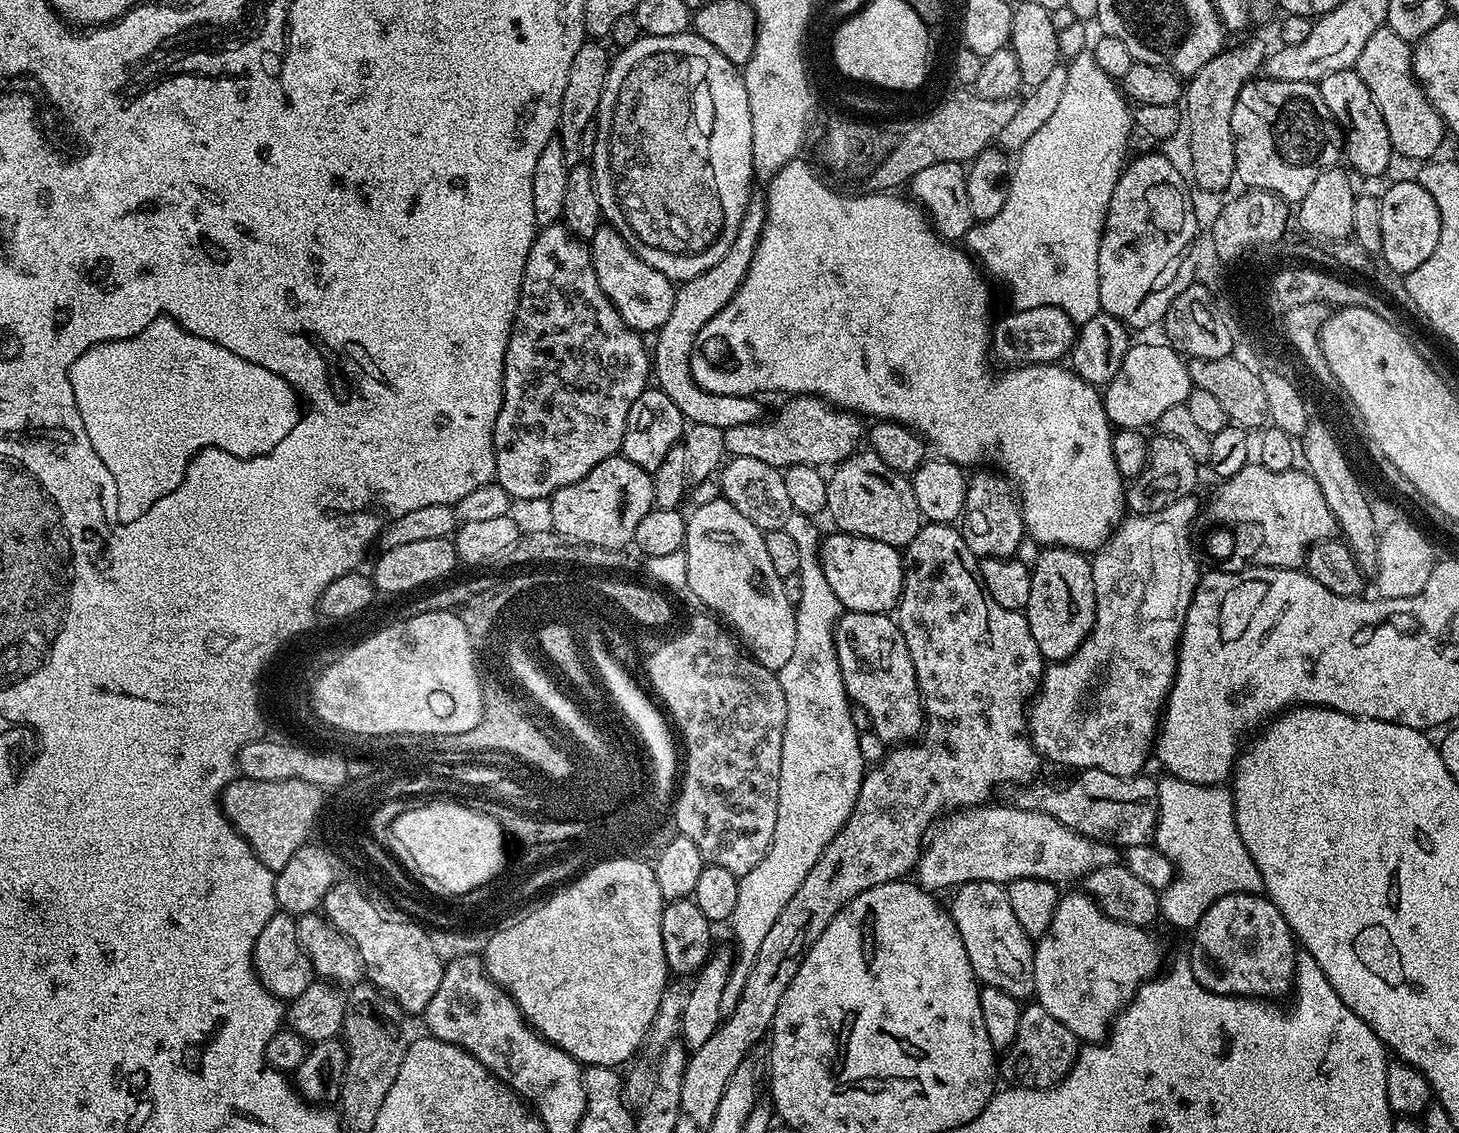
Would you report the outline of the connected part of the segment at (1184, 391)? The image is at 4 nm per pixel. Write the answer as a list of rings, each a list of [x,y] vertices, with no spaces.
[[[1133,343],[1122,358],[1122,366],[1118,366],[1118,374],[1114,374],[1114,378],[1103,389],[1102,399],[1104,401],[1104,412],[1116,428],[1139,428],[1141,430],[1148,430],[1151,424],[1153,427],[1153,425],[1160,421],[1164,411],[1170,410],[1170,406],[1178,406],[1184,403],[1188,399],[1188,395],[1192,393],[1192,379],[1188,373],[1185,357],[1167,343],[1159,343]]]

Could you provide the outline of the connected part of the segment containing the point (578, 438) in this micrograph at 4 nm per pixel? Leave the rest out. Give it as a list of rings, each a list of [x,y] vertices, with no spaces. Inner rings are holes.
[[[563,223],[545,224],[537,231],[534,242],[530,246],[530,254],[526,258],[524,277],[520,287],[520,298],[516,301],[516,317],[508,335],[508,345],[504,355],[504,397],[498,410],[498,418],[494,422],[494,458],[496,459],[495,483],[506,490],[506,494],[516,499],[549,499],[556,491],[571,483],[578,482],[589,474],[600,462],[621,451],[626,430],[626,418],[630,414],[630,406],[634,406],[634,398],[642,394],[650,384],[650,352],[644,349],[645,337],[634,331],[618,314],[618,310],[606,298],[602,286],[598,286],[598,278],[594,274],[592,254],[585,241],[571,235]]]

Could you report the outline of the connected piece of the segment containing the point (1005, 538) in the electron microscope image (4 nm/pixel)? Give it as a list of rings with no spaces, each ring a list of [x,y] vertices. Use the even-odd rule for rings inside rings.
[[[988,470],[992,472],[976,472],[973,471],[968,478],[968,489],[966,490],[966,502],[964,503],[964,509],[962,510],[962,514],[960,515],[960,519],[958,521],[958,527],[960,533],[962,534],[962,538],[966,542],[966,546],[970,546],[970,550],[975,554],[977,558],[998,558],[999,560],[1006,560],[1012,557],[1015,557],[1016,551],[1018,550],[1019,542],[1026,537],[1026,533],[1024,530],[1024,515],[1020,512],[1020,501],[1009,481],[1005,479],[1003,475],[999,471],[996,470]]]

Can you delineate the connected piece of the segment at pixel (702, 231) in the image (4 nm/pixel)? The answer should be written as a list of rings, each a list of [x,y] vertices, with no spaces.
[[[689,30],[682,34],[670,34],[669,36],[646,36],[641,35],[639,40],[635,40],[630,46],[626,46],[620,50],[616,60],[611,61],[608,69],[608,77],[606,78],[606,86],[602,90],[602,102],[600,110],[596,113],[594,121],[594,133],[596,132],[596,145],[592,148],[592,160],[590,159],[590,167],[592,169],[592,177],[596,183],[596,193],[598,194],[598,206],[600,207],[600,215],[611,227],[618,230],[618,234],[622,234],[622,238],[632,249],[638,254],[638,258],[642,258],[642,262],[646,262],[646,266],[654,266],[654,270],[658,270],[662,274],[666,274],[666,278],[673,282],[683,282],[694,278],[698,274],[702,274],[702,270],[710,270],[710,266],[714,266],[714,262],[718,262],[718,258],[722,258],[722,254],[726,254],[726,250],[730,250],[730,242],[734,242],[734,234],[738,234],[738,226],[742,222],[742,214],[746,210],[746,202],[748,194],[754,187],[754,169],[752,167],[752,123],[750,122],[750,102],[746,94],[746,82],[744,81],[744,73],[737,65],[730,62],[730,58],[722,58],[722,54],[718,54],[718,50],[714,50],[714,46],[710,46],[710,42],[706,42],[706,38],[697,36],[695,31]]]

